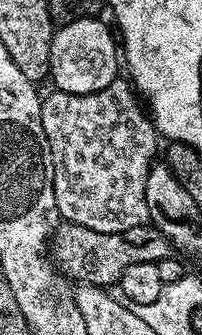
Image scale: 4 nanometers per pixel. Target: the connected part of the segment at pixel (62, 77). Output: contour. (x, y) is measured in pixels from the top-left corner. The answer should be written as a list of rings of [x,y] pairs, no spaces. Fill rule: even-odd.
[[[84,17],[62,23],[54,30],[49,54],[49,75],[56,90],[72,95],[86,95],[99,89],[107,89],[107,85],[118,78],[119,43],[111,27],[110,31],[103,20]]]

